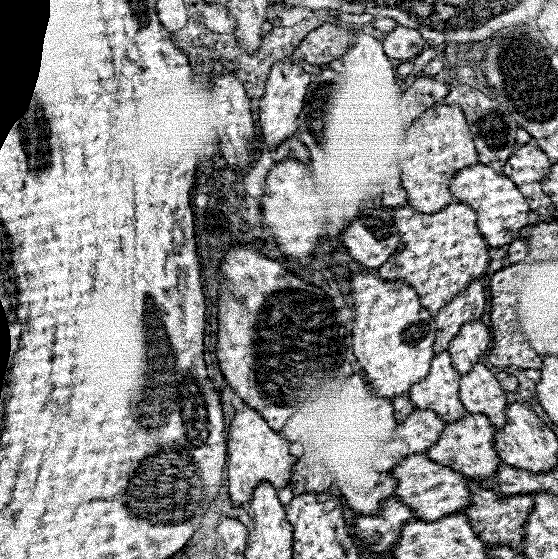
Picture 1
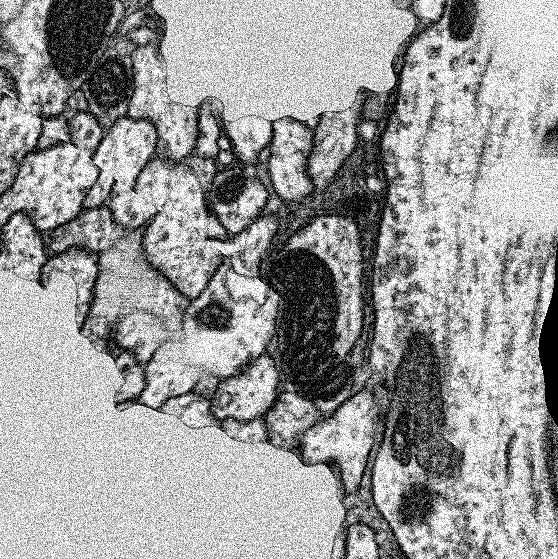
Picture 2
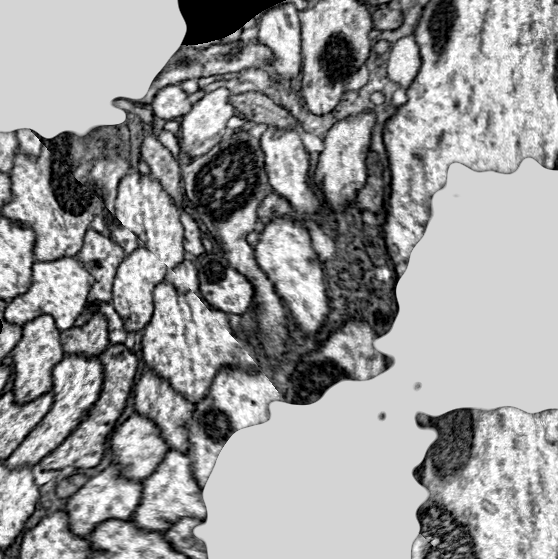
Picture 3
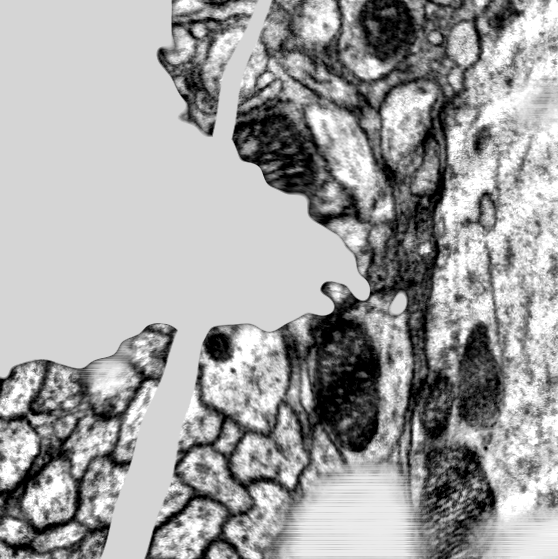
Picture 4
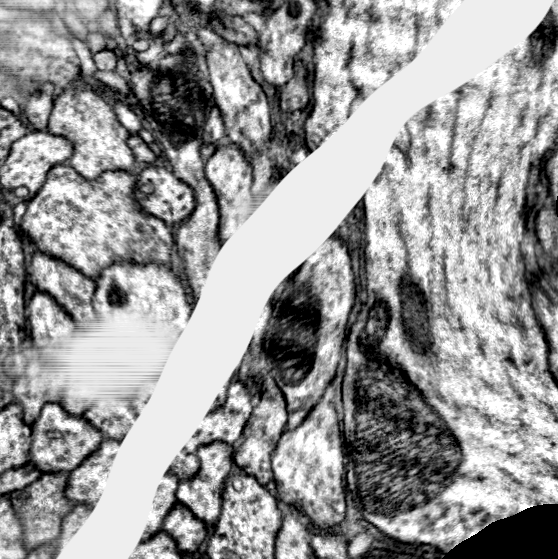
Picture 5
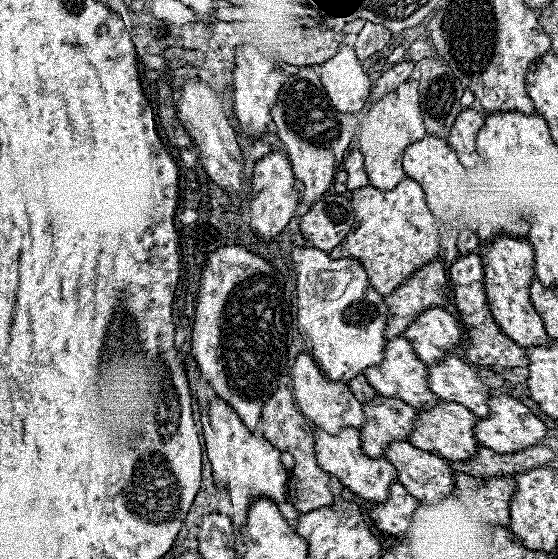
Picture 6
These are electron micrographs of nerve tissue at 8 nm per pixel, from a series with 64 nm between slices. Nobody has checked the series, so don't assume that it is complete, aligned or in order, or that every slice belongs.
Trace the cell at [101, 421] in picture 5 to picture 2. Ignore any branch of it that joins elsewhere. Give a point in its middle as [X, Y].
[189, 414]

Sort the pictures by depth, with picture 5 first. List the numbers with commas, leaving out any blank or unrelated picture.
5, 4, 3, 1, 6, 2

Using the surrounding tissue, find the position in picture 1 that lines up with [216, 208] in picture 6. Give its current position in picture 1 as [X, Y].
[228, 194]

